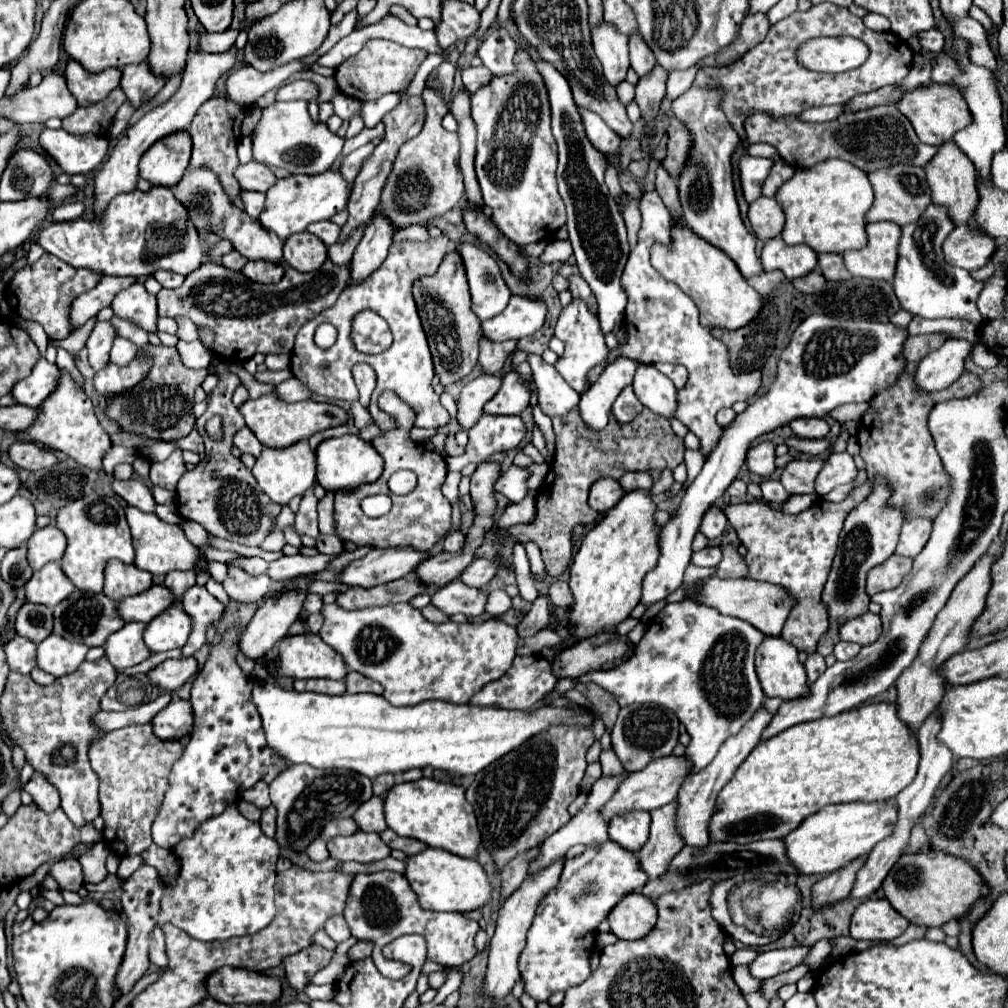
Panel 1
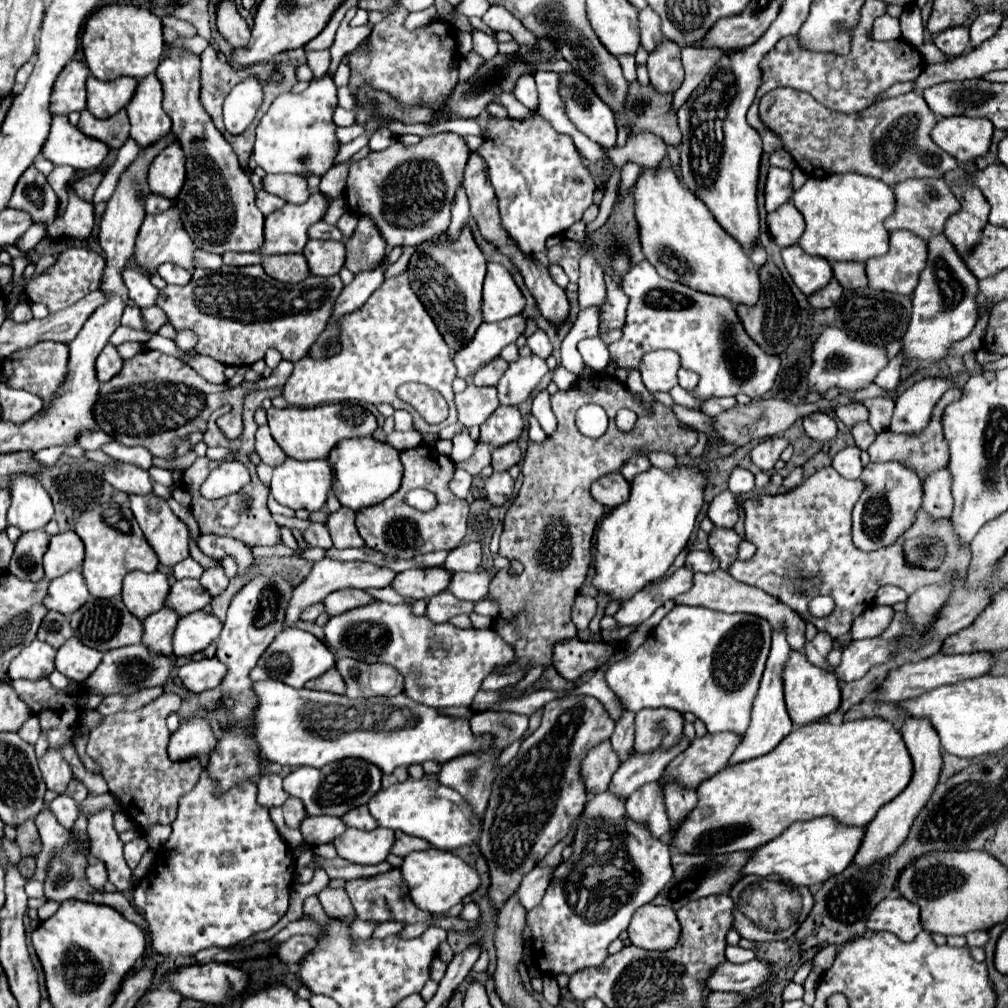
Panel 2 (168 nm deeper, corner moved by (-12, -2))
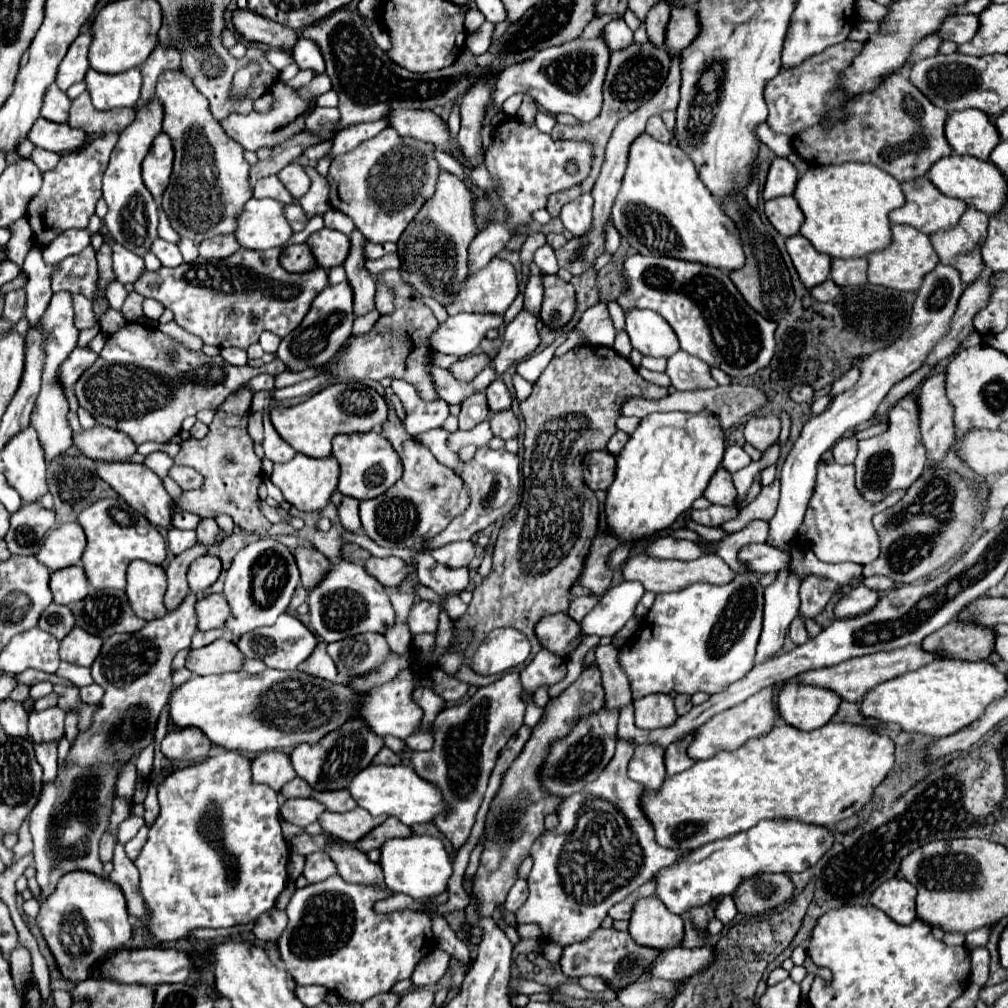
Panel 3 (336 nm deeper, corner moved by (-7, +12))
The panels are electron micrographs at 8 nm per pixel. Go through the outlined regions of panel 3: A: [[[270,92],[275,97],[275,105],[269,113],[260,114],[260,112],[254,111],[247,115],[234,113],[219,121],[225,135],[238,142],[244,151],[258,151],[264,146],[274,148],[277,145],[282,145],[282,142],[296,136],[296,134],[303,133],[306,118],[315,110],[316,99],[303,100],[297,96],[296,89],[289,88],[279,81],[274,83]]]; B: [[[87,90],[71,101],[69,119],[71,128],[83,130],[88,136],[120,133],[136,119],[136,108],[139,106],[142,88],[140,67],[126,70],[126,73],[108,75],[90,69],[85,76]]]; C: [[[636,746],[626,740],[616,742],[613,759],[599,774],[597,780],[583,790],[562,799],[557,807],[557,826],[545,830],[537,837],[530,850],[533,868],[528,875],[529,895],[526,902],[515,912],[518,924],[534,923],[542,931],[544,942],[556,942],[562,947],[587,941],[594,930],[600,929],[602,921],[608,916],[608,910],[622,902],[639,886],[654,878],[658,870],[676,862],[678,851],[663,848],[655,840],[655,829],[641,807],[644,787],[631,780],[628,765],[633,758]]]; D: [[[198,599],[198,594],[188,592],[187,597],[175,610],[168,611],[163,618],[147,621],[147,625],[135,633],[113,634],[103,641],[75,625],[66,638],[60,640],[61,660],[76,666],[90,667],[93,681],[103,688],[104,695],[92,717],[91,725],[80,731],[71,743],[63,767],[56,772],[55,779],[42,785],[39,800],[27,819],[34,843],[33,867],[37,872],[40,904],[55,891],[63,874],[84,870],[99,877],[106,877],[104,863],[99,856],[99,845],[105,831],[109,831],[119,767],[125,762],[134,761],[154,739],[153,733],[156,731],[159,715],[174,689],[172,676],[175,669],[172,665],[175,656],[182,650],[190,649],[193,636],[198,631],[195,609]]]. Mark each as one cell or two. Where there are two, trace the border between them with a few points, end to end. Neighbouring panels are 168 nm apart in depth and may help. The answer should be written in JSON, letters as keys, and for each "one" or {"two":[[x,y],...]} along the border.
{"A":"one","B":{"two":[[87,89],[91,102],[97,109],[105,110],[123,106],[135,108]]},"C":"one","D":{"two":[[104,641],[101,644],[99,653],[90,666]]}}

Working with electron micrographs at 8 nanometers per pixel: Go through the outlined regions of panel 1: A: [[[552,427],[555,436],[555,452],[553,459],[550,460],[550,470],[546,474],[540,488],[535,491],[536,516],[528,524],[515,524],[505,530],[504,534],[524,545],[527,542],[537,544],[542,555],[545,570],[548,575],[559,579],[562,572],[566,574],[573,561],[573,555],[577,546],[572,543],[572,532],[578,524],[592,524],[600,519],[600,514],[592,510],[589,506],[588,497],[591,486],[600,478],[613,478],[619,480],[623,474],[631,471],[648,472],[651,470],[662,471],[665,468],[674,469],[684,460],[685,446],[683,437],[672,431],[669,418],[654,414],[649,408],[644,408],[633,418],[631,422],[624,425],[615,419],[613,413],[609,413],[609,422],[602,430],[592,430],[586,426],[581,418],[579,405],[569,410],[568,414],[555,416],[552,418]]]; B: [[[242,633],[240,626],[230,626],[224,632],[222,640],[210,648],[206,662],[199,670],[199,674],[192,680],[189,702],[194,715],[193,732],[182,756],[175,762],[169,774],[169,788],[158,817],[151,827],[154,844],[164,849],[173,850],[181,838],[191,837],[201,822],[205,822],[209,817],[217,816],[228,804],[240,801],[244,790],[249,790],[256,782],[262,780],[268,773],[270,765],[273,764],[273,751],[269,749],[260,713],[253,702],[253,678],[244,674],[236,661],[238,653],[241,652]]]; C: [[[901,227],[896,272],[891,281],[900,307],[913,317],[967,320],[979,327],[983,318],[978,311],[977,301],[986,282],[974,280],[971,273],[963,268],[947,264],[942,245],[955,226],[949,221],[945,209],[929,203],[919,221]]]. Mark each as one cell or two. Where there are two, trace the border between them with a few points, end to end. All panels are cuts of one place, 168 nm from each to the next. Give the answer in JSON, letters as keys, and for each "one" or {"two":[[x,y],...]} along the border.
{"A":"one","B":"one","C":"one"}

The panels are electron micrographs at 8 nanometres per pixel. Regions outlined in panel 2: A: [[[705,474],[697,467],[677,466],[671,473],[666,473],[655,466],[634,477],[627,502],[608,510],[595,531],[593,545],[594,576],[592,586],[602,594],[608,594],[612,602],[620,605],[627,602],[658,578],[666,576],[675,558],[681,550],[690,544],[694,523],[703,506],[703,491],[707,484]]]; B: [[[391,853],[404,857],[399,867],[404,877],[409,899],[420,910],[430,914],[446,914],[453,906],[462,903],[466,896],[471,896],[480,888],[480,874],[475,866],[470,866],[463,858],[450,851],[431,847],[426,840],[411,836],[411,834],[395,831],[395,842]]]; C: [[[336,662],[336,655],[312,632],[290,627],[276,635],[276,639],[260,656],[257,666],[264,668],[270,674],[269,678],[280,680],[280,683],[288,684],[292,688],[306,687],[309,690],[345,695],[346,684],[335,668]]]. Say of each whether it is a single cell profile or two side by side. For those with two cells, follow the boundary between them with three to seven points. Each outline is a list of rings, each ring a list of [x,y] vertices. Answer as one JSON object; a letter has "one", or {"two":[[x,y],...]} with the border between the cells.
{"A":"one","B":{"two":[[430,846],[428,849],[412,851],[404,857]]},"C":{"two":[[334,667],[314,677],[305,686]]}}

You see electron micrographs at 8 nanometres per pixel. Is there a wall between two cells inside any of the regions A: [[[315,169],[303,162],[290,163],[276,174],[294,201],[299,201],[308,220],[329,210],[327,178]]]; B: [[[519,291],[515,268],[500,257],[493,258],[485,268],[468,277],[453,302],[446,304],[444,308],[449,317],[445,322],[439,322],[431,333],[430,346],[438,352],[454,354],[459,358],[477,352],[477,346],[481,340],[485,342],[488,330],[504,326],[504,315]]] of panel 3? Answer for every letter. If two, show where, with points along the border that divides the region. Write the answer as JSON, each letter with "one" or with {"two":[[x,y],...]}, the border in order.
{"A":{"two":[[304,166],[304,172],[309,178],[309,188],[297,200]]},"B":{"two":[[503,316],[495,313],[459,312],[449,317]]}}

